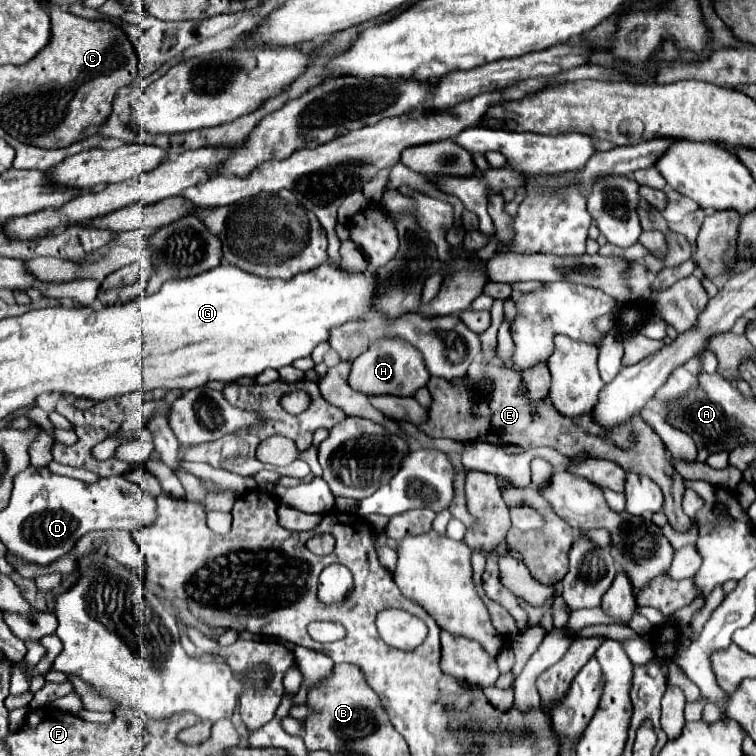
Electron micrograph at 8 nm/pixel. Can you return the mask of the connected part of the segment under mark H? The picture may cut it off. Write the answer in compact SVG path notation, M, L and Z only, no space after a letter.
M376 339L368 351L364 351L352 363L350 387L364 395L398 395L410 397L416 389L424 387L430 379L430 373L424 365L424 359L418 349L402 339Z

